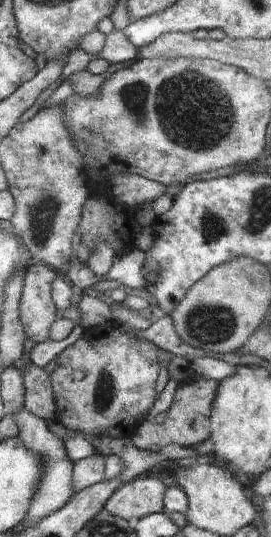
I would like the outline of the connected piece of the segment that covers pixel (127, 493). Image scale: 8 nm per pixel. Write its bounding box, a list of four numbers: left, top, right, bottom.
[104,477,167,521]

